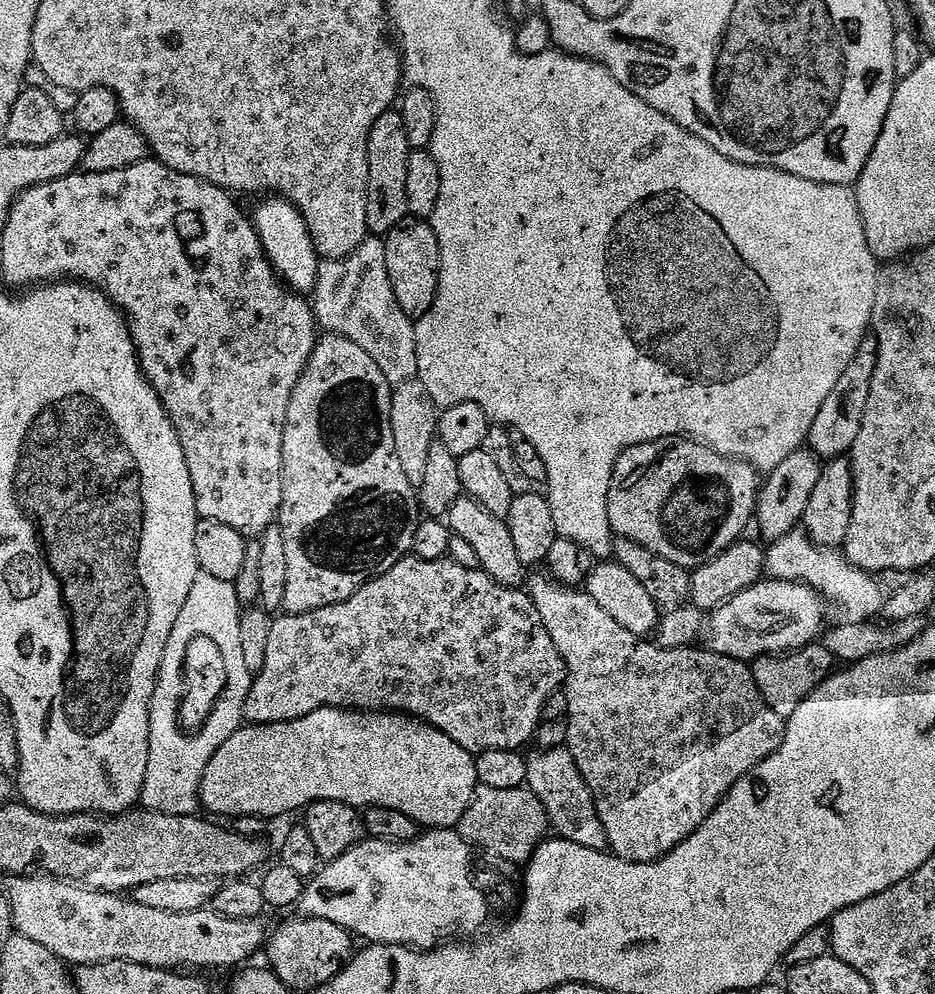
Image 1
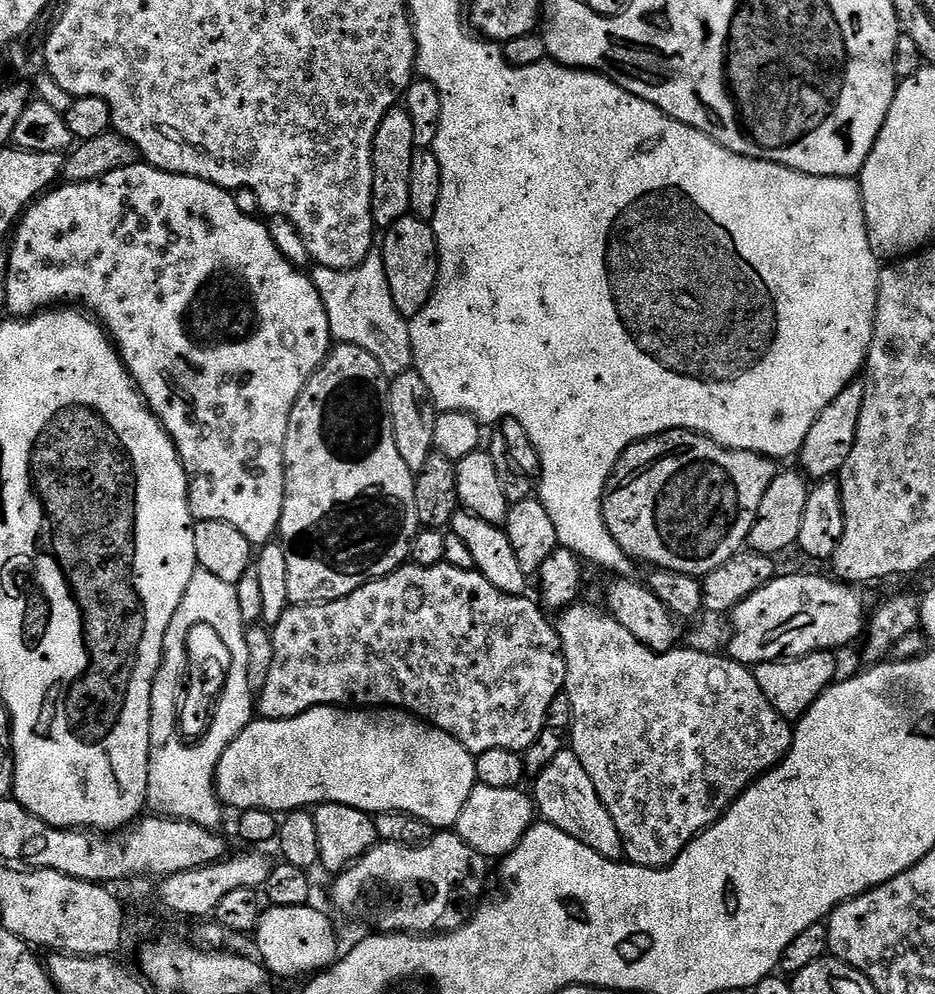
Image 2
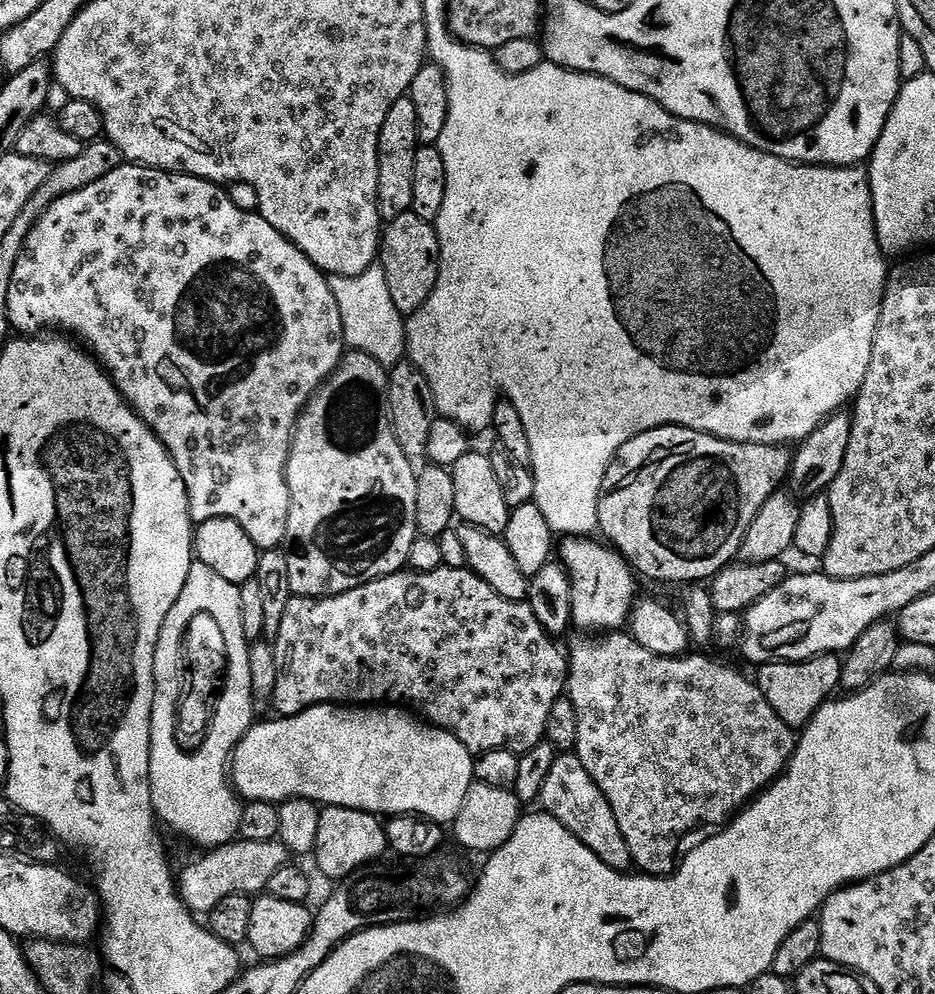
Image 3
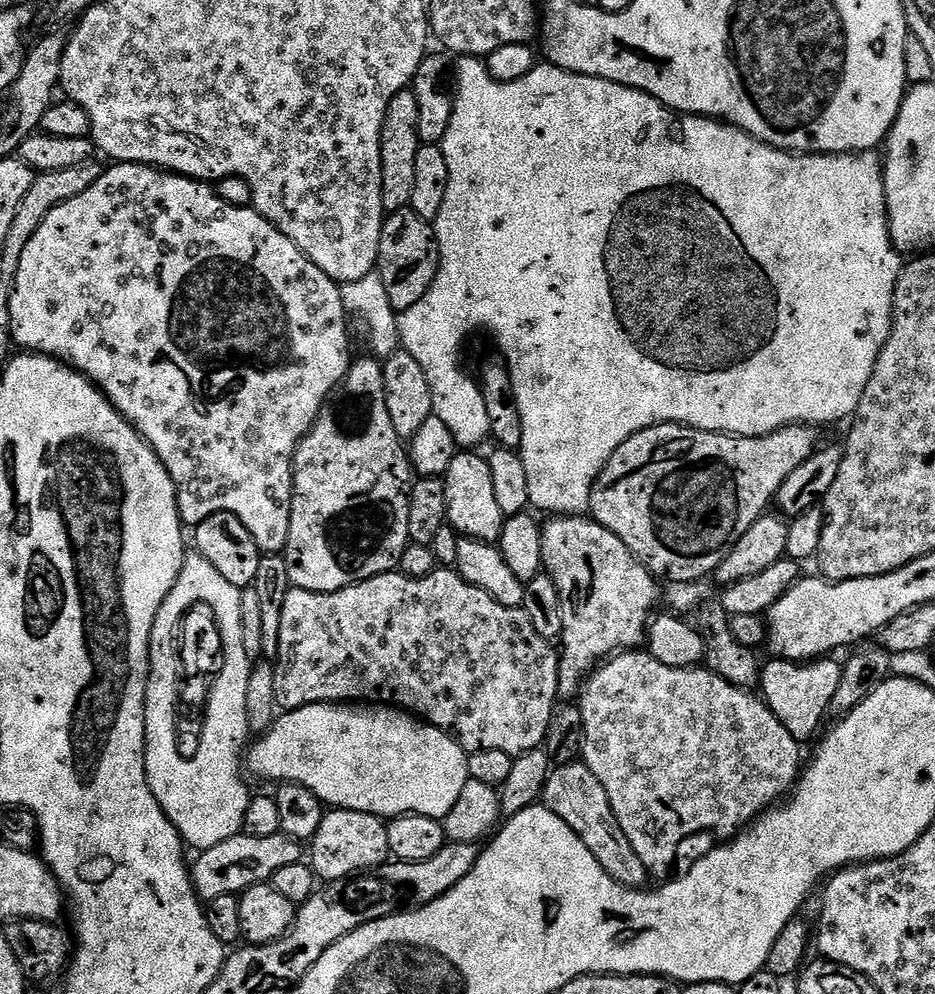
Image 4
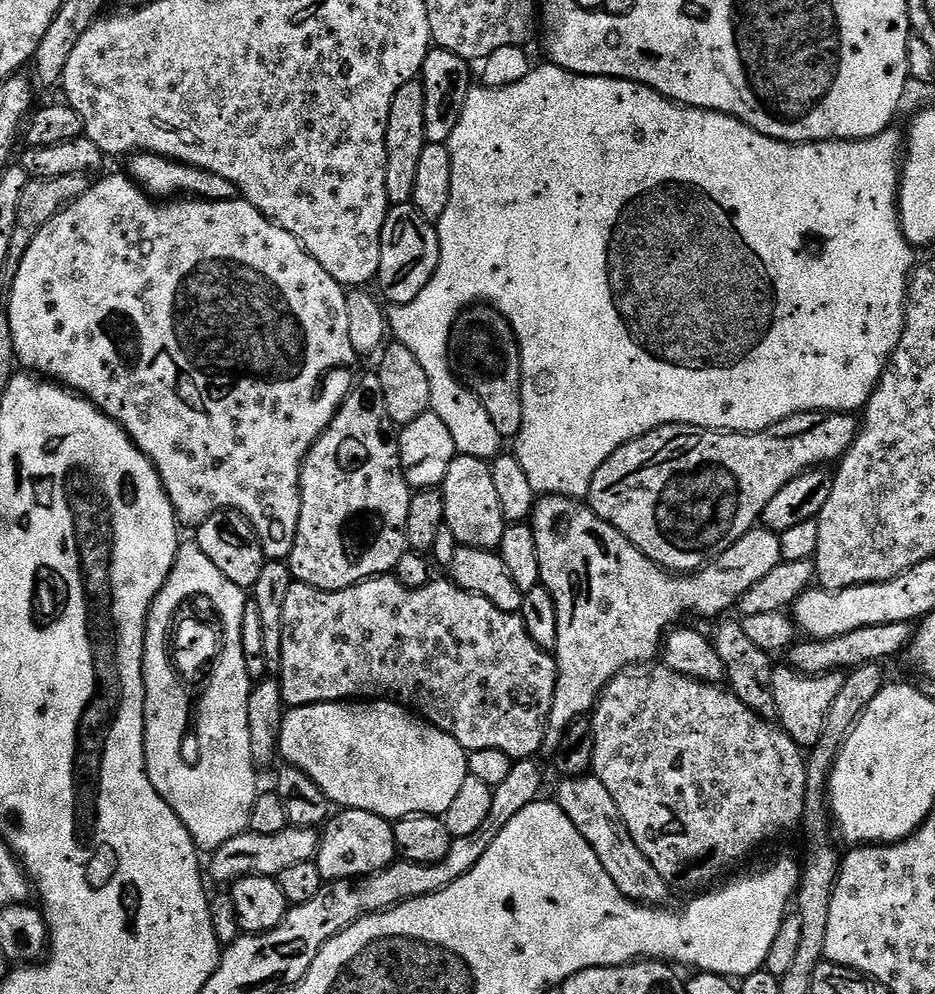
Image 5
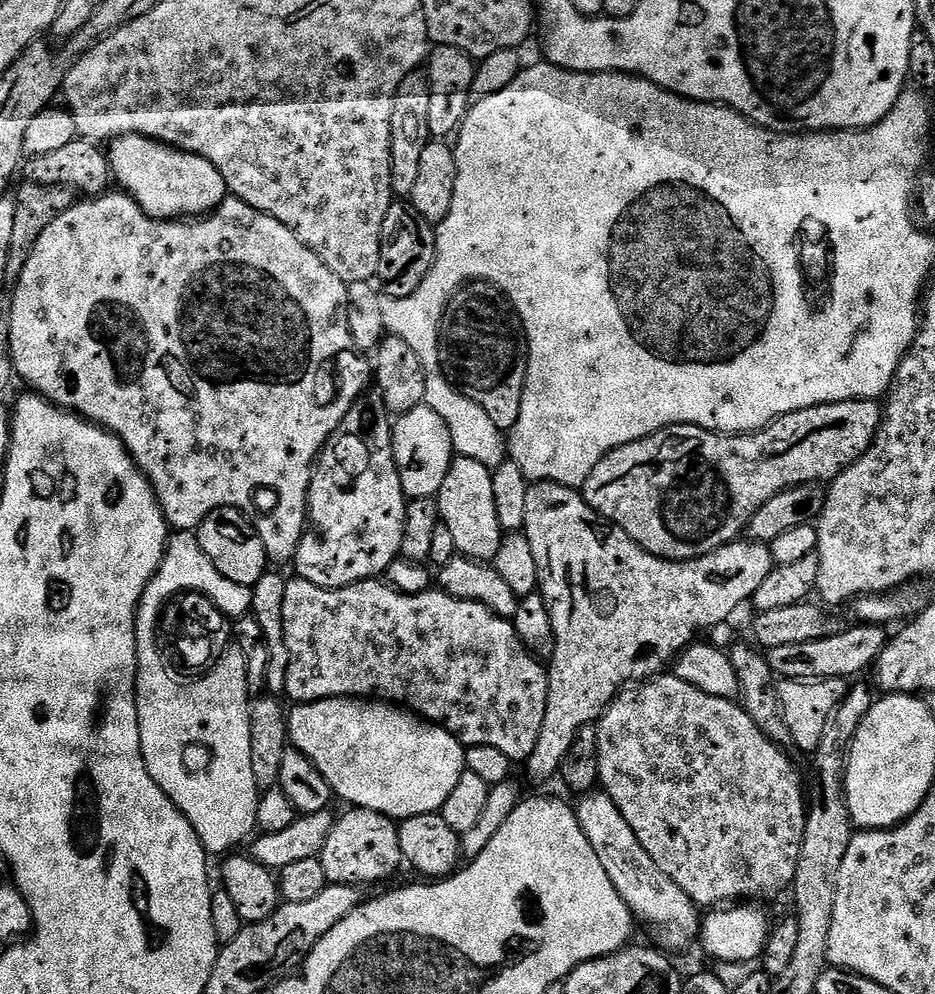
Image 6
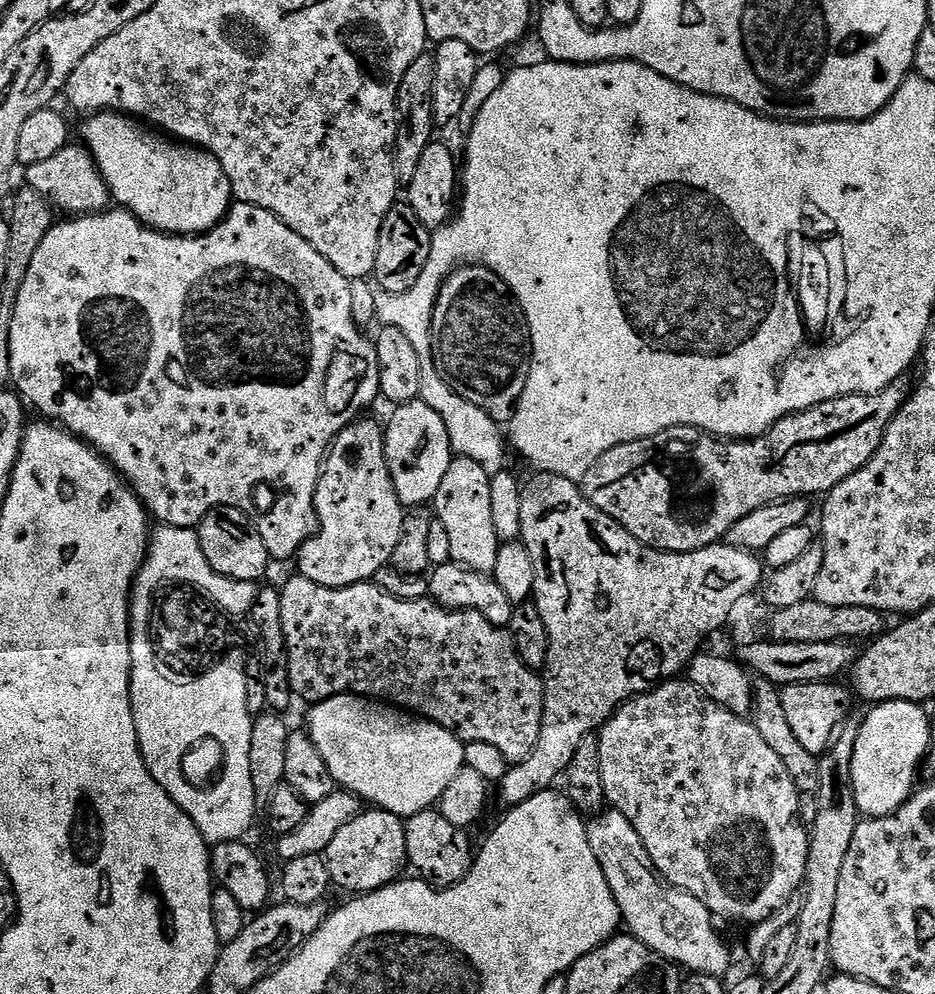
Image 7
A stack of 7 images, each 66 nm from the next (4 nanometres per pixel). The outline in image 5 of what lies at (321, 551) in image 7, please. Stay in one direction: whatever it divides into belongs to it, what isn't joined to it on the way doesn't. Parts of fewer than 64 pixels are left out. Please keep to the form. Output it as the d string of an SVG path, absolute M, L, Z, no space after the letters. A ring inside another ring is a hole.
M379 375L364 376L353 383L348 391L348 397L342 402L342 406L336 411L336 417L330 422L330 426L314 442L314 446L306 454L304 465L300 471L300 517L298 518L298 534L294 538L294 550L286 561L288 569L292 571L293 581L314 586L323 592L341 592L350 586L360 584L363 580L371 580L373 576L383 576L391 573L398 566L398 558L406 550L408 539L406 538L406 514L410 514L410 502L414 492L408 487L402 462L400 461L400 442L397 429L394 427L390 414L386 414L386 402L382 398L382 382Z

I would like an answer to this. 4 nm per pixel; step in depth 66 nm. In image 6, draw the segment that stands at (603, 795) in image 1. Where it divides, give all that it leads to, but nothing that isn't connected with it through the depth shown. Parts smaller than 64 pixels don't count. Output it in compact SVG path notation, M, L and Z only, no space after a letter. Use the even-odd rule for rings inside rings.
M661 674L649 679L647 682L637 683L635 686L625 688L623 692L619 692L612 699L611 706L600 717L596 733L598 734L598 766L600 767L599 787L608 793L608 797L612 799L614 806L618 806L618 810L622 810L622 818L626 818L626 822L630 822L630 830L634 830L638 842L642 842L646 854L650 854L650 858L654 858L654 862L658 862L658 870L662 870L662 874L666 874L674 882L678 882L678 886L682 886L684 893L697 906L705 906L704 904L712 904L708 906L728 906L733 902L760 902L756 900L768 900L771 896L778 895L783 888L785 891L791 885L793 878L796 877L796 867L798 866L800 851L802 850L804 818L806 815L806 788L805 785L800 785L800 776L796 773L796 768L792 765L791 758L788 757L789 753L785 749L780 748L770 738L766 738L766 734L762 734L762 730L758 730L758 726L754 726L754 721L750 718L750 714L746 714L743 707L736 700L714 698L714 694L706 694L702 690L698 690L698 686L690 686L690 682L682 682L682 678L678 678L674 674Z

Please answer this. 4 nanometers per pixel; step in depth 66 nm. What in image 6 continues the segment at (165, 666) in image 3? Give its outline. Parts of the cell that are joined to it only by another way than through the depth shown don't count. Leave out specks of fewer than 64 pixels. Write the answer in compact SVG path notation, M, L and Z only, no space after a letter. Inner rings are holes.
M177 531L169 539L168 547L164 549L162 562L158 566L154 578L150 578L136 611L136 705L138 706L138 734L146 770L150 774L150 778L154 778L154 782L166 794L166 798L170 798L170 802L174 802L174 806L178 806L178 810L182 810L182 814L188 819L190 826L194 826L194 834L198 834L204 851L209 854L215 854L215 852L228 854L239 849L236 847L244 839L247 841L257 831L256 807L261 793L254 782L254 766L250 766L250 718L248 717L250 672L242 653L231 654L228 667L220 669L218 675L220 700L207 700L207 696L210 694L209 685L182 690L170 682L168 672L164 672L160 658L156 656L152 627L155 625L159 604L178 588L202 591L230 618L249 615L252 607L252 589L238 586L234 582L230 582L230 578L222 578L222 574L218 574L218 570L214 570L214 562L210 562L210 558L206 558L195 531ZM191 744L201 744L202 747L208 748L209 754L212 755L208 768L202 769L201 772L191 772L184 765L184 755L187 754Z

